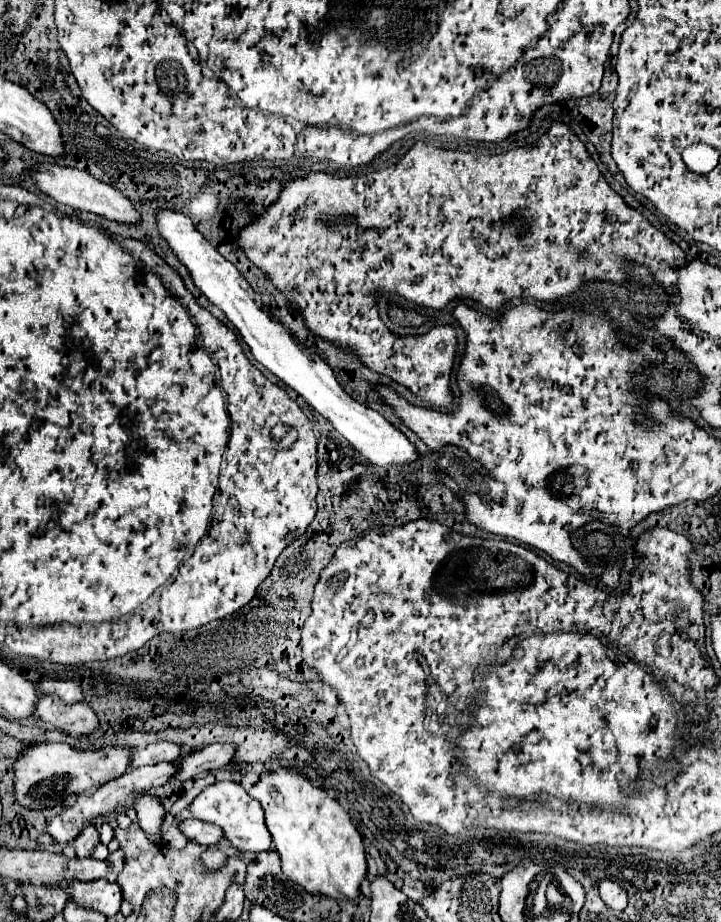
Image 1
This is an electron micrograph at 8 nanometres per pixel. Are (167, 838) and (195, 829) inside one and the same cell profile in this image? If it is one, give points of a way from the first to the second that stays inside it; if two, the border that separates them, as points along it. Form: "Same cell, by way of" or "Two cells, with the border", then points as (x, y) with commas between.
Two cells, with the border (189, 841), (188, 838), (186, 838), (186, 835), (182, 832), (180, 826), (181, 823), (183, 823), (183, 821), (189, 820), (191, 817)

